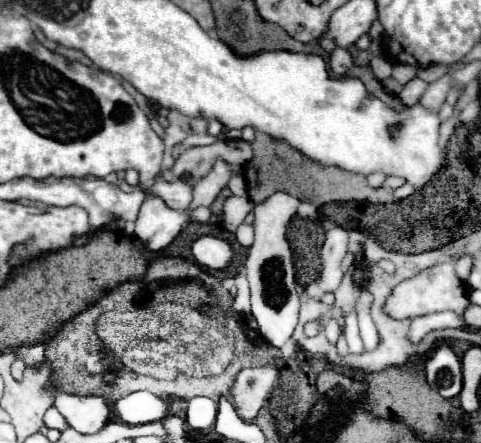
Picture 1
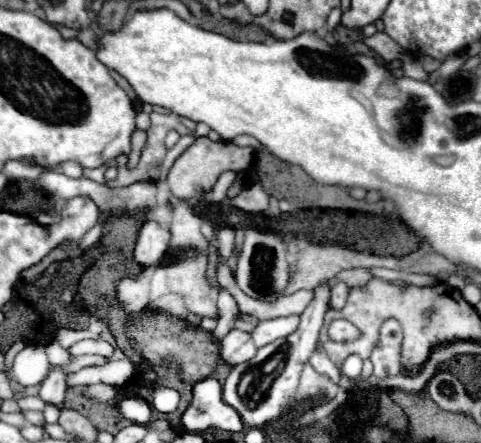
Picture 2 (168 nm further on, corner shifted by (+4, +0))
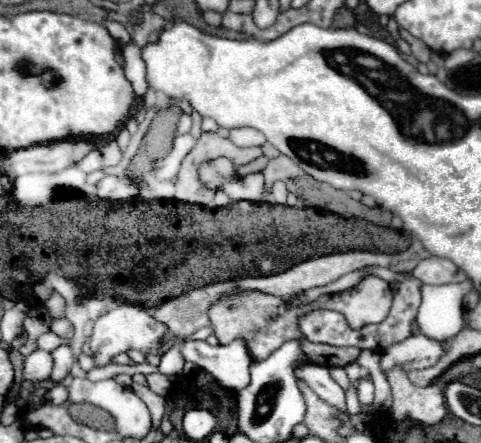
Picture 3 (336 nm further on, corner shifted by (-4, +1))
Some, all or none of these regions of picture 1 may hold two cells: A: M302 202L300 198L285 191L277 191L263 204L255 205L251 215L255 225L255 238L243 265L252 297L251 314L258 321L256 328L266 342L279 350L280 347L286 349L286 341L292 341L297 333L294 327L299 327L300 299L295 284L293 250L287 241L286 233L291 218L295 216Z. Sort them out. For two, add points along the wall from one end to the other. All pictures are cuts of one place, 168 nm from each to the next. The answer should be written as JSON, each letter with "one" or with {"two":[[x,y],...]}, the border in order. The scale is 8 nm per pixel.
{"A":"one"}

